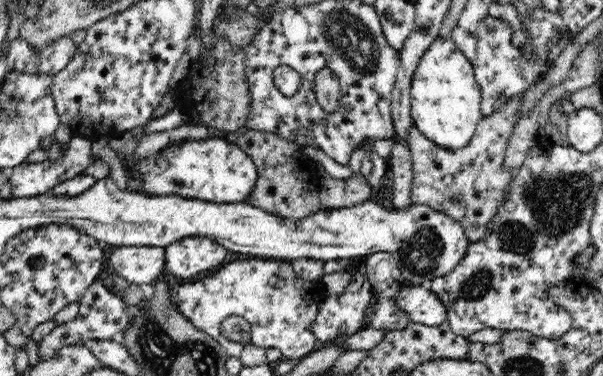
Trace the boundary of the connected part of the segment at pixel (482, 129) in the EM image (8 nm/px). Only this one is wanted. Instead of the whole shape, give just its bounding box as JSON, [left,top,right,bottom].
[407,93,524,244]

